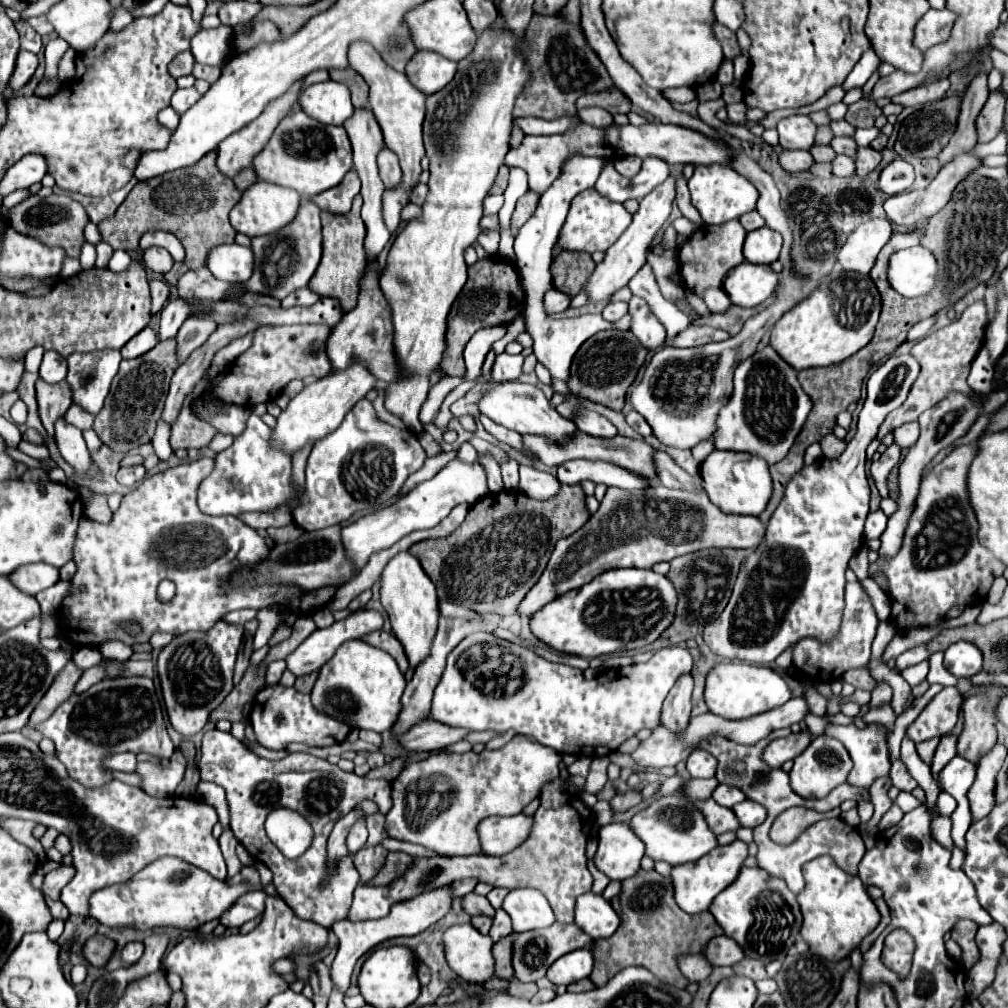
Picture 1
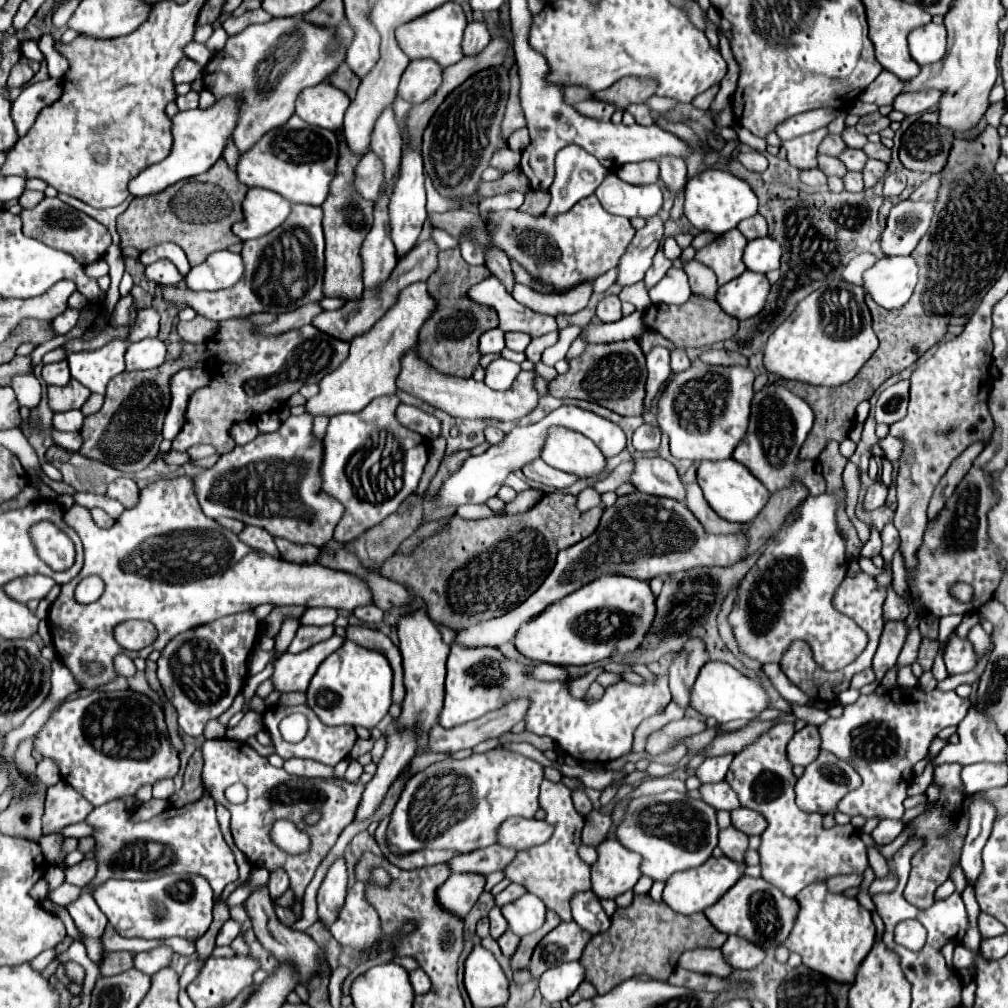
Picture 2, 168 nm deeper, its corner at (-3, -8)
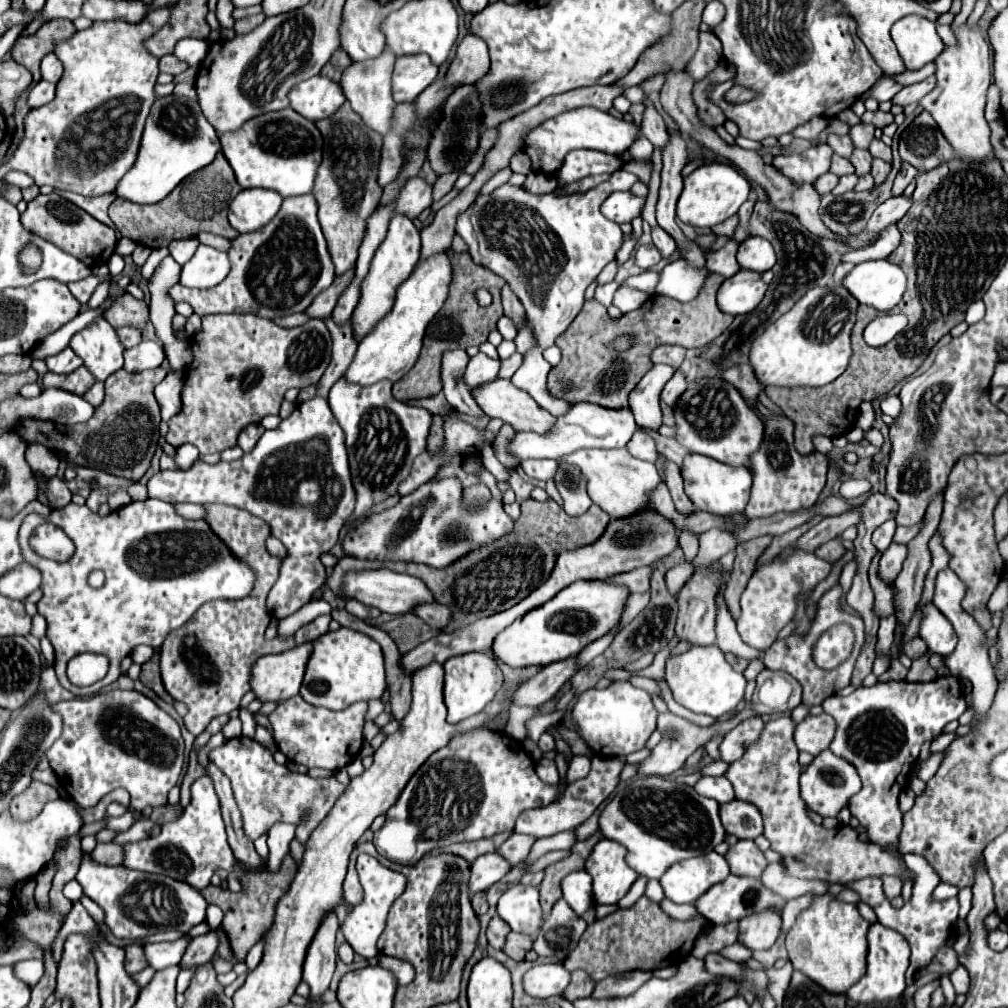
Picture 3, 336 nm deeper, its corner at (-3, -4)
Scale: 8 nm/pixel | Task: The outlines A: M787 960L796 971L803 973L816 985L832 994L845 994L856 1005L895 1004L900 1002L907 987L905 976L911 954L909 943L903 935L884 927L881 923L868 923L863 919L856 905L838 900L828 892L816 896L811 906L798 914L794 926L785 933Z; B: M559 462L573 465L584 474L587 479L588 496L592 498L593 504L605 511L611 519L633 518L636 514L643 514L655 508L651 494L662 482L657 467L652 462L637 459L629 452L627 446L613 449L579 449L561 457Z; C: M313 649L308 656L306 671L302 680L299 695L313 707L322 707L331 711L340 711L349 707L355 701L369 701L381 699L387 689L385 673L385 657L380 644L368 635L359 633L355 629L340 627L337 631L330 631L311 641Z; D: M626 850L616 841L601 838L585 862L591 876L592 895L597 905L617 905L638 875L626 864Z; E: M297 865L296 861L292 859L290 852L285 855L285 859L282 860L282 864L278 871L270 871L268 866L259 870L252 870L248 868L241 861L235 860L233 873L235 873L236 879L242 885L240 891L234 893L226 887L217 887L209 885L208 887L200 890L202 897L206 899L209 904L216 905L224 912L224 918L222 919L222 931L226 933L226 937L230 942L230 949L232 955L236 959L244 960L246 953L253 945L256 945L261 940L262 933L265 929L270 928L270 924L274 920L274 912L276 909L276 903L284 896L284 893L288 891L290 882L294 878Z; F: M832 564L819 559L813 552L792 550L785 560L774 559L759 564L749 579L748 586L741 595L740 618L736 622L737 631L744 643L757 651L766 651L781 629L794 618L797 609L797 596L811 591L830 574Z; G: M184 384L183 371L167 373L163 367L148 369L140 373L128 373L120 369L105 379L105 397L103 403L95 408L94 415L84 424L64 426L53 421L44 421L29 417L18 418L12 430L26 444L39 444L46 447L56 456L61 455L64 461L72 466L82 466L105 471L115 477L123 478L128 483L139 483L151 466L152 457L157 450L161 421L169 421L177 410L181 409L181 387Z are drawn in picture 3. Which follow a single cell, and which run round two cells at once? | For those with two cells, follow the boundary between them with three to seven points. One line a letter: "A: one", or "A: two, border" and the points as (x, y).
A: two, border (870, 923), (866, 931), (866, 969), (846, 994)
B: one
C: one
D: one
E: one
F: one
G: two, border (167, 373), (153, 389), (154, 398), (160, 409), (161, 420)

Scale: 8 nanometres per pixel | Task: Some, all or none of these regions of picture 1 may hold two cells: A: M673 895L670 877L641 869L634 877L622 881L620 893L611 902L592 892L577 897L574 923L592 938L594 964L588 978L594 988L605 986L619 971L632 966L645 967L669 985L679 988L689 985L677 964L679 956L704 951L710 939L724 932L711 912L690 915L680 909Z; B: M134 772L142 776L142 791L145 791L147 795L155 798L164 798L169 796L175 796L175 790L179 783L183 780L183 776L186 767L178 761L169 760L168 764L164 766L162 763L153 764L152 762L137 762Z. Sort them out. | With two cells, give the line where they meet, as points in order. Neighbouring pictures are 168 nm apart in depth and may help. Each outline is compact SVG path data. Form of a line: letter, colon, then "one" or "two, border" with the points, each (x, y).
A: two, border (610, 902), (618, 916), (618, 926), (609, 936), (592, 940)
B: one

